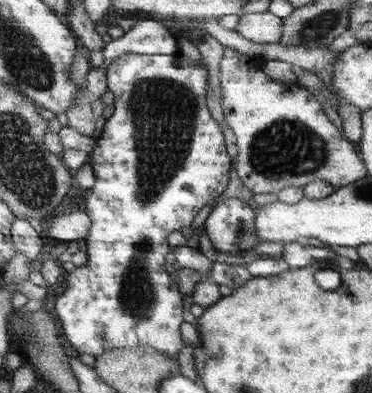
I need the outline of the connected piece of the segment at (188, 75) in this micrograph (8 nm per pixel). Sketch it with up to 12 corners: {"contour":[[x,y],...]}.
{"contour":[[117,57],[71,351],[184,350],[168,235],[234,163],[202,62]]}

